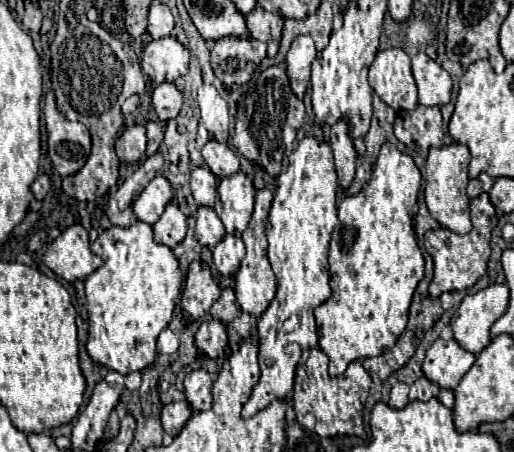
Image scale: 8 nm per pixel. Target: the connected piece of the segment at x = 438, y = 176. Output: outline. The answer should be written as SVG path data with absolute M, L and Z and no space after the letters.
M450 144L442 148L430 148L428 160L426 160L426 204L432 214L444 228L450 228L458 234L466 234L472 230L470 222L470 198L466 194L468 186L468 162L470 162L470 150L464 144Z

